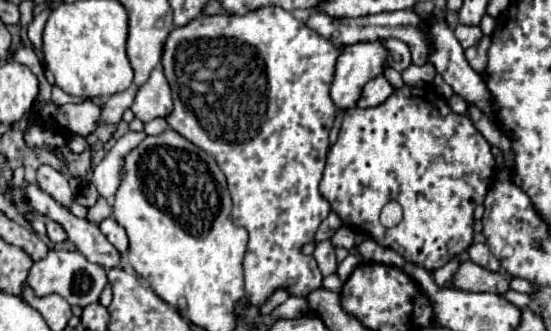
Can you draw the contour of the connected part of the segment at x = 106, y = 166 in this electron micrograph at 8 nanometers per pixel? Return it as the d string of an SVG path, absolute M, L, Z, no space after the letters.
M127 132L117 140L117 144L107 152L107 156L93 168L93 184L99 194L105 198L115 196L117 186L121 184L121 174L125 168L125 154L139 146L147 138L145 132Z

